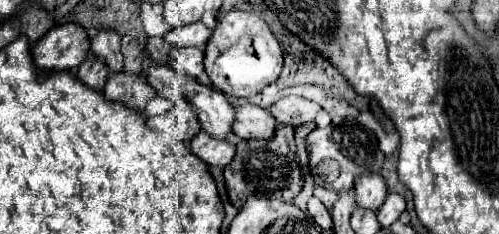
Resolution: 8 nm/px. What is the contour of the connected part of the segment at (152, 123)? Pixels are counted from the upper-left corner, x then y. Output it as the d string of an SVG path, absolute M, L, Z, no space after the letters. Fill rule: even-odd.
M182 100L180 104L174 104L172 110L168 110L166 114L158 116L144 114L144 122L154 132L160 132L166 142L170 142L170 144L185 143L186 148L189 148L189 141L196 136L196 132L200 132L200 124L186 100Z

